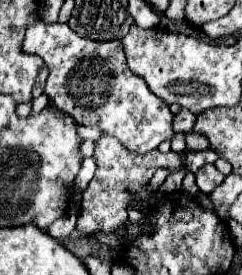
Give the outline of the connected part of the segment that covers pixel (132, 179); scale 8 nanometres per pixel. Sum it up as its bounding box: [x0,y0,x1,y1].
[77,134,187,236]

